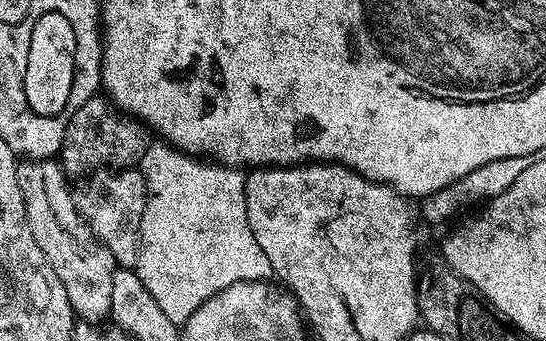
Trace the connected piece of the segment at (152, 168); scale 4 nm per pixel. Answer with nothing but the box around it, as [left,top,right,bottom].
[135,140,274,324]

